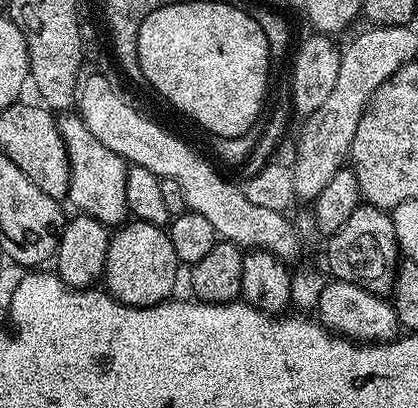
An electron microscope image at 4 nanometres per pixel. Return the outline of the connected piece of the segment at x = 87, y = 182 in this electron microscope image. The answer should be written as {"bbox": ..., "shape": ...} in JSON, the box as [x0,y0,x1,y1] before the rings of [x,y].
{"bbox":[58,115,130,227],"shape":[[[79,115],[61,116],[58,124],[72,168],[67,200],[72,201],[73,207],[83,216],[98,219],[103,225],[119,227],[125,224],[130,217],[126,201],[126,175],[129,162],[114,151],[110,151],[110,147],[106,147],[98,139],[94,139],[90,127],[86,127],[86,123]]]}

